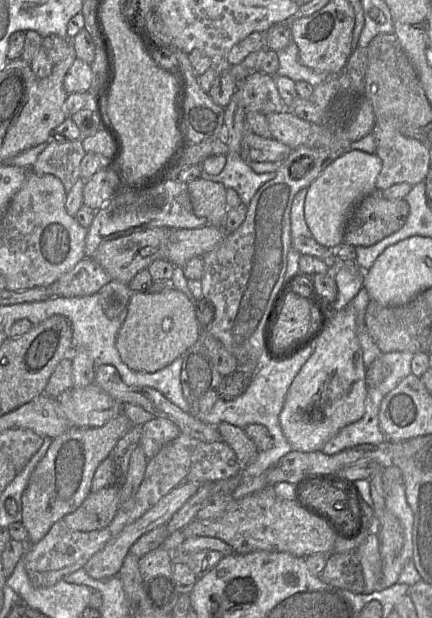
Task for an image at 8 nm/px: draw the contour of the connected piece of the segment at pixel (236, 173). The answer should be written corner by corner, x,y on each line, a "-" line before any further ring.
227,154
226,157
226,164
220,174
210,175
203,170
201,178
222,183
226,189
234,189
245,206
248,206
261,186
276,177
276,172
254,173
238,155

